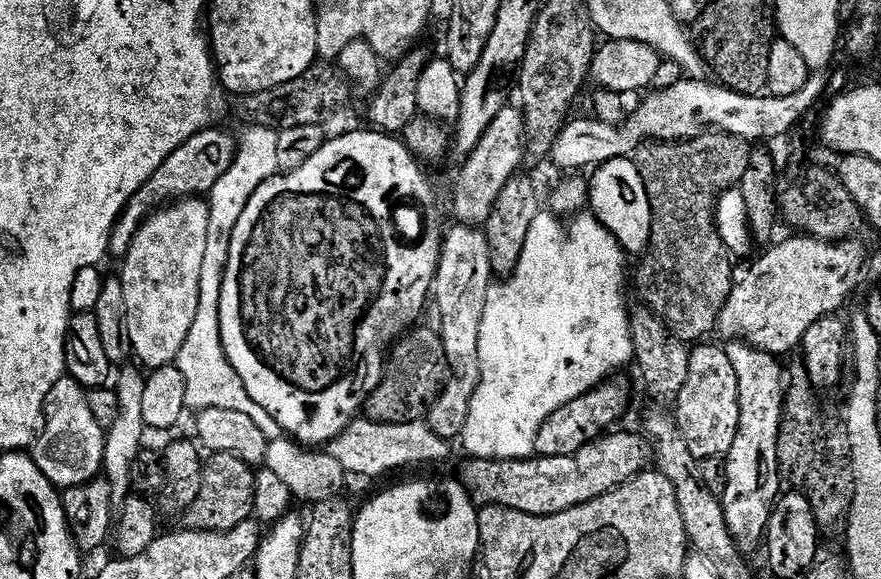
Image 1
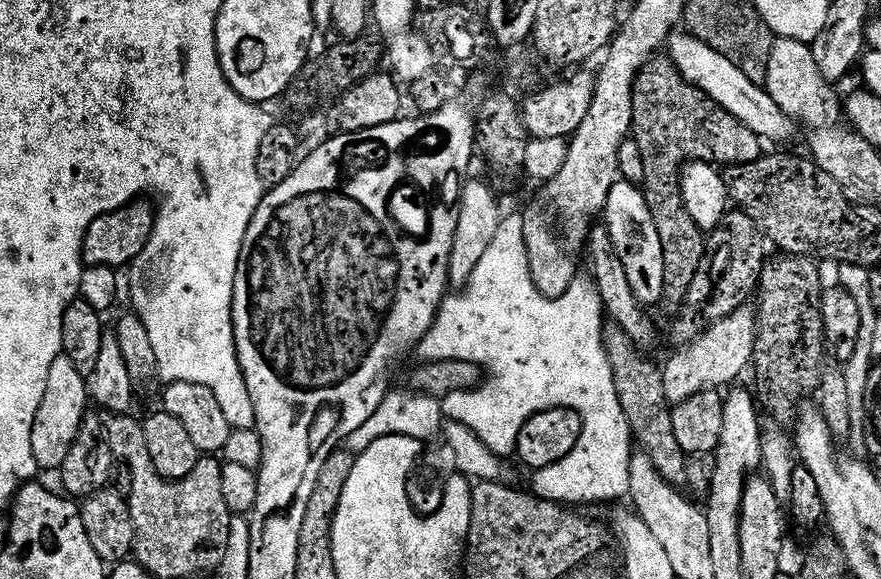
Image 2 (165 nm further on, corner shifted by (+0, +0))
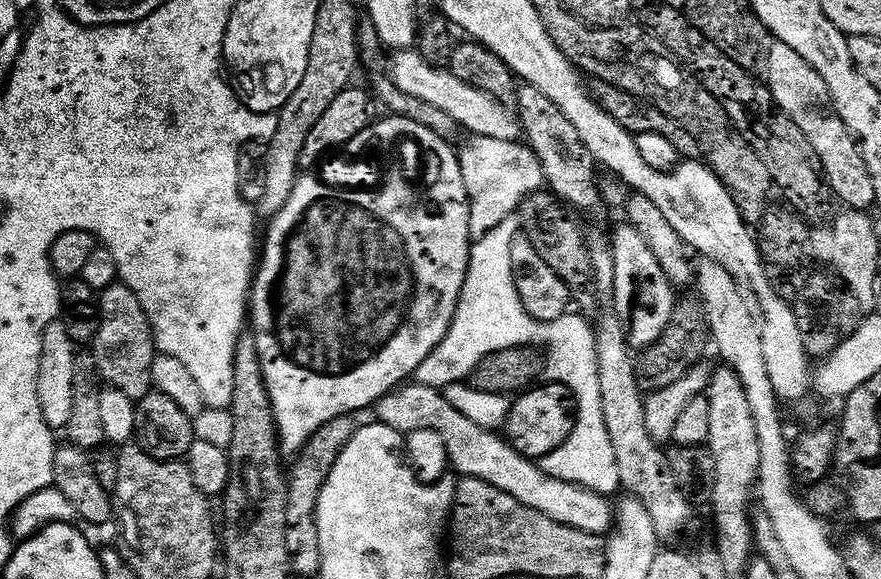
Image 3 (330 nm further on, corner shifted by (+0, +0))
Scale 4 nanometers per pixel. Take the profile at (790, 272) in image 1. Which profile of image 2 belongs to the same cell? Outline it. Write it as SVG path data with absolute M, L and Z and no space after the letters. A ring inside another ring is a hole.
M745 306L739 308L734 314L722 318L717 324L708 327L697 340L693 340L691 344L676 350L676 353L668 361L663 361L664 389L669 405L675 406L686 402L686 398L699 392L723 389L723 384L729 383L728 385L731 385L736 382L731 382L731 380L738 379L747 368L750 368L753 363L752 351L756 345L756 312L750 309L751 307Z

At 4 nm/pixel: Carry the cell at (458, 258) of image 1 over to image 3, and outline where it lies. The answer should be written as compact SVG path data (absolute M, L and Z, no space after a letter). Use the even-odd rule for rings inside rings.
M472 136L469 144L459 145L458 155L462 178L468 191L470 206L470 234L478 241L498 222L519 213L520 203L532 192L545 187L544 171L534 150L524 142L498 142L498 138Z

